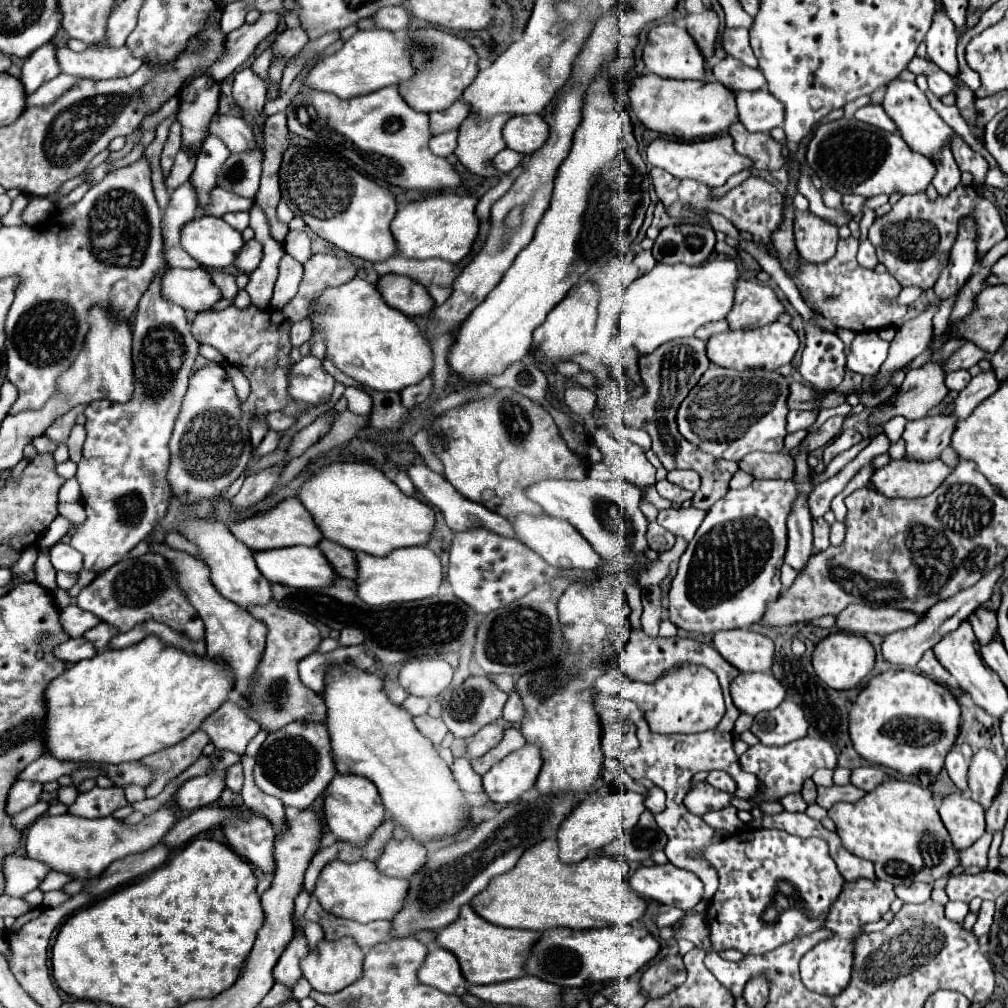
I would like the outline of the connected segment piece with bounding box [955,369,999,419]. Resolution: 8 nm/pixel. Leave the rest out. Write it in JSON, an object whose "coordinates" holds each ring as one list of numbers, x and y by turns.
{"coordinates":[[993,369,975,375,955,399,955,419,965,419,967,415,971,415,973,407,977,407,983,399,987,399,987,395,993,395,997,389,999,389,999,381]]}

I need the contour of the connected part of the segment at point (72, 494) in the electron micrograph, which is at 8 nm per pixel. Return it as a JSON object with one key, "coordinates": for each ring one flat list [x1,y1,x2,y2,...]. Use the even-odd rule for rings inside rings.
{"coordinates":[[75,477,67,479,59,491,59,499,65,503,79,503,81,499,81,491,79,491,79,483]]}

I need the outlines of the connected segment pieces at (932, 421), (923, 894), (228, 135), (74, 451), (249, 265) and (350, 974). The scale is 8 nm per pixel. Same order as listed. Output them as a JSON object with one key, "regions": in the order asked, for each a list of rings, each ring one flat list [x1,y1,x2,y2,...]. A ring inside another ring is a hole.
{"regions":[[[927,415,917,421,907,421,905,425,905,457,919,463,933,461,949,443,951,427,955,419,943,419,943,415]],[[913,883,913,885,897,885,895,895,903,903,923,903,931,897,931,885,929,883]],[[237,113,223,115,223,119,219,119,219,123,215,123,215,119,213,119,209,133,211,131,219,131,219,135,223,135,223,141,227,143,231,153,245,153,255,147,251,127]],[[75,425,71,429,71,435,67,439,67,447,69,447,69,459,73,463,77,463,81,459,81,449,85,443,85,427,83,425]],[[251,239,251,241,245,243,241,253,237,255,235,267,245,271,245,273,253,273,257,269,257,265,259,265,261,257,263,257,263,245,257,239]],[[353,937,337,941,321,939,313,951,303,957,303,975,311,987,321,993,335,993,351,985,363,973,363,949]]]}

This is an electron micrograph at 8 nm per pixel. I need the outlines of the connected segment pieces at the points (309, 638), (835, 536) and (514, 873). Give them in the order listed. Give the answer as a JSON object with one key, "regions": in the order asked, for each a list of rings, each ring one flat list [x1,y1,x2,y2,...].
{"regions":[[[275,601,263,607,251,607,251,615,267,625,267,647,259,663,259,687,255,687,255,711,247,711,247,715,255,717,255,721,267,731,275,731,295,719,311,719,325,723,327,707,323,703,323,697,301,687,297,675,297,663,305,655,311,655,321,641,319,629,313,623,309,623,303,615,289,609,281,609]],[[835,521,831,525,829,539,831,539,831,545,841,545,843,543,843,539,845,539,845,525,841,521]],[[545,839,527,849,519,863,501,877,491,881,491,887,471,901,471,907,483,919,513,929,547,931,551,927,567,929,601,929,609,925,631,925,647,913,649,901,635,895,627,883,627,863,619,857,591,855,577,865,559,861,555,839]]]}

